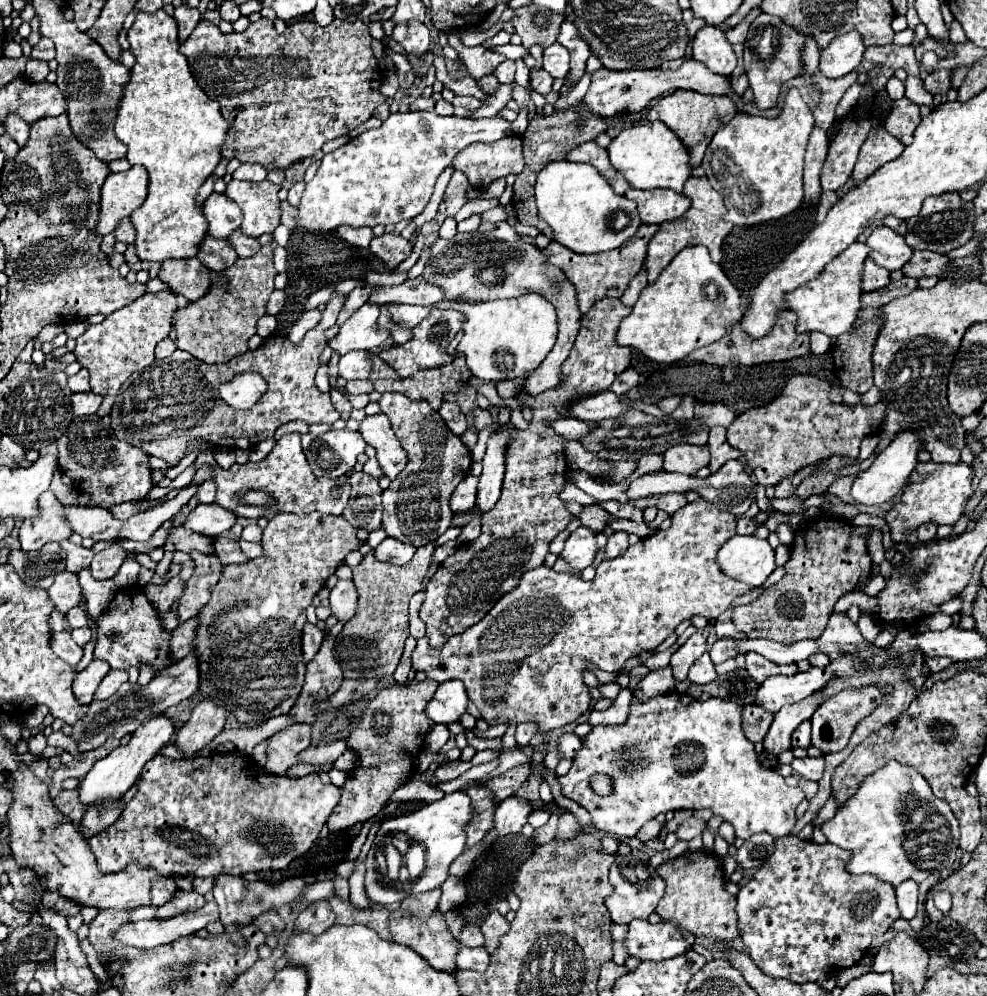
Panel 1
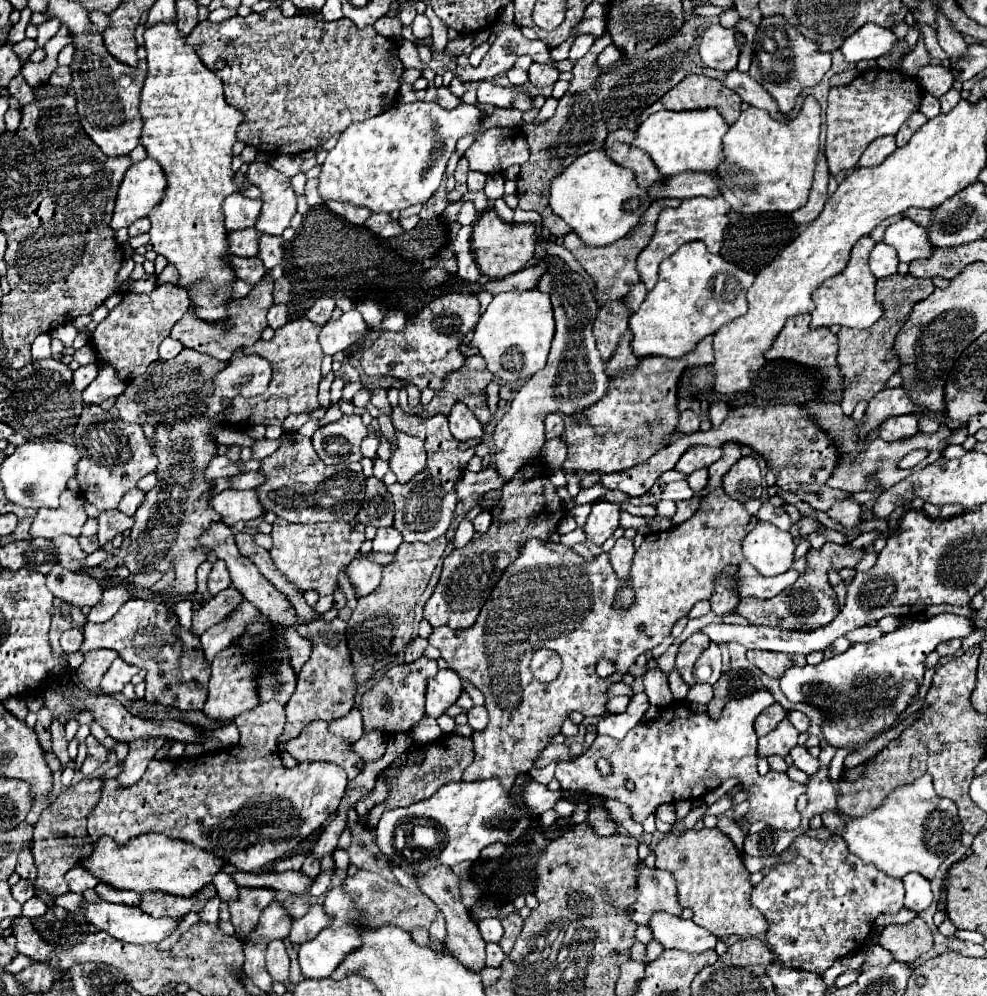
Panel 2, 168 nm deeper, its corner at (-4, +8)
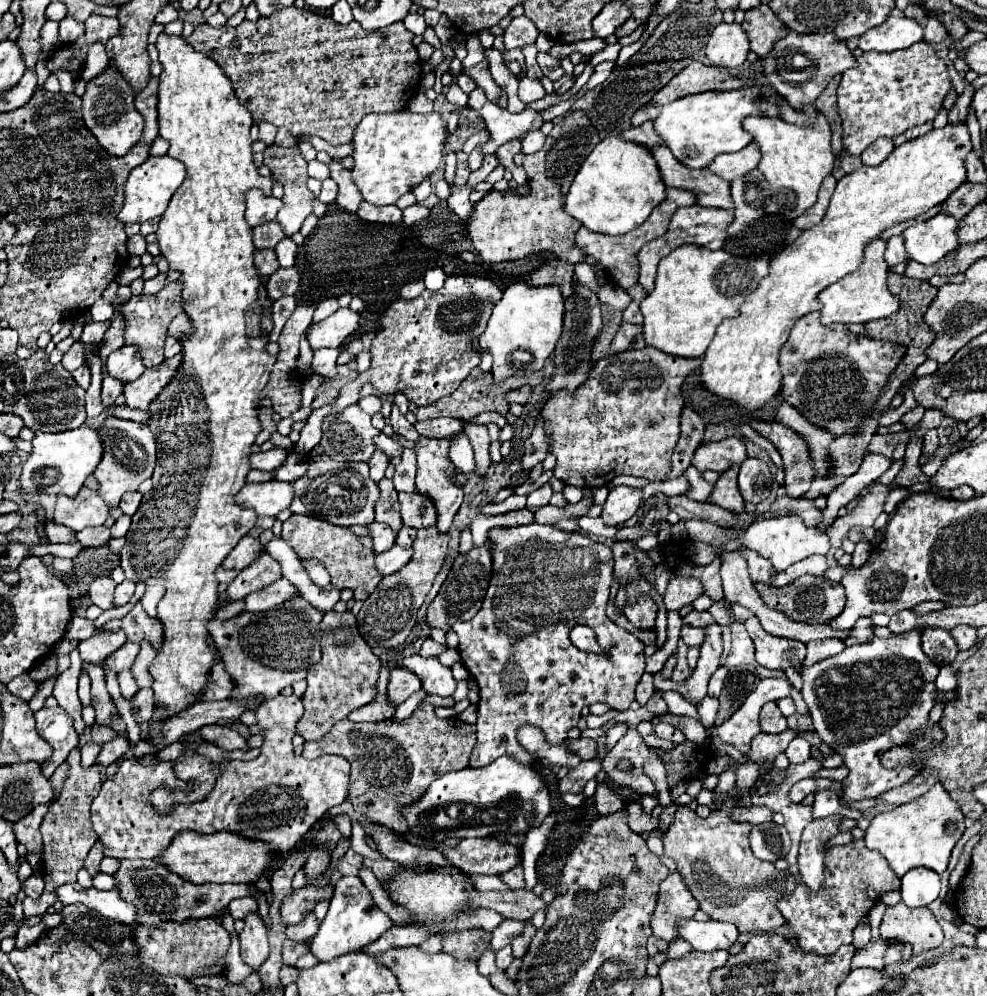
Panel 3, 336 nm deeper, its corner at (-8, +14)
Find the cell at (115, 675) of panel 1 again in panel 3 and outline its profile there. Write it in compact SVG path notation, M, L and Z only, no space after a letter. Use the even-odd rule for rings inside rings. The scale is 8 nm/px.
M126 642L122 648L118 648L114 654L110 654L104 664L106 664L106 668L110 668L114 672L122 672L124 668L132 668L138 652L140 652L140 644Z

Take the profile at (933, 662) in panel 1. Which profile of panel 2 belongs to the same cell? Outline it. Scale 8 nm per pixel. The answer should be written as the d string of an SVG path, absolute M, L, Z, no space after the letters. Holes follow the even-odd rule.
M954 638L954 640L950 640L950 642L942 642L942 644L936 648L936 652L938 652L940 656L952 656L952 654L956 654L956 652L960 650L960 646L962 646L962 640Z

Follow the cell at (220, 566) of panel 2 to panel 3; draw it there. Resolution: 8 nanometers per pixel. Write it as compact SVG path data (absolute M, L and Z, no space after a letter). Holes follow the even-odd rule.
M246 534L246 538L242 538L242 542L238 542L238 546L226 556L222 568L236 570L236 572L244 570L246 566L250 566L256 560L256 550L260 550L260 548L262 548L262 544Z

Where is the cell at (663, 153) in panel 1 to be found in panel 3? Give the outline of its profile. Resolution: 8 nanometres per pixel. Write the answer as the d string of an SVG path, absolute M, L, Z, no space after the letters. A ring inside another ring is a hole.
M744 86L734 92L702 92L694 96L678 98L666 104L660 116L654 120L656 134L672 150L672 154L688 168L706 168L718 154L738 152L750 144L752 136L744 132L742 120L746 116L762 114L756 100L762 98L760 90Z

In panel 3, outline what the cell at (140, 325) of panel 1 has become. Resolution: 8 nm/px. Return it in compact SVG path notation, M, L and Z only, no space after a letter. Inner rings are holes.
M170 282L170 286L164 286L154 296L140 294L140 296L132 296L126 304L122 304L124 340L128 346L136 346L140 350L140 356L146 368L158 366L164 360L164 340L168 336L168 326L178 314L184 312L184 302L180 292L182 292L182 284Z

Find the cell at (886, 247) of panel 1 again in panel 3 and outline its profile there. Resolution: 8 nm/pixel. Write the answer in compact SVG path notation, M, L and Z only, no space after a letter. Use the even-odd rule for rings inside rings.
M944 212L908 226L902 232L908 260L916 260L920 264L938 262L950 250L958 248L956 228L958 220Z

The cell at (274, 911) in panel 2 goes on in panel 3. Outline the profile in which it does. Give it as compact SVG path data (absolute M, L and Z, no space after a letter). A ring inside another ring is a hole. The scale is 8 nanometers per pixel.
M306 886L300 890L294 890L290 896L284 898L282 906L280 906L280 918L286 926L290 924L298 924L308 912L314 910L318 900L330 898L332 896L332 886L324 886L324 888L314 888L314 886Z

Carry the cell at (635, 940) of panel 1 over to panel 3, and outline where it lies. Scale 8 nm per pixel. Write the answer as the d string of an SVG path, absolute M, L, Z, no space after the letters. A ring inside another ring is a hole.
M680 918L678 936L684 938L698 952L712 952L730 948L738 938L738 930L734 924L728 922L696 922L692 918Z

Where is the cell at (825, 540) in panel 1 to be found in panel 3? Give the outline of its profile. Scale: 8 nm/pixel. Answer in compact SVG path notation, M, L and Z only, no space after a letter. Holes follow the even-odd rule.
M816 578L814 582L808 582L808 584L792 582L778 590L774 590L774 586L768 586L768 584L756 584L756 590L758 590L760 598L766 602L766 606L786 614L786 618L790 618L794 622L806 622L806 624L824 624L824 622L836 618L846 604L844 588L838 586L838 582L830 582L826 578Z

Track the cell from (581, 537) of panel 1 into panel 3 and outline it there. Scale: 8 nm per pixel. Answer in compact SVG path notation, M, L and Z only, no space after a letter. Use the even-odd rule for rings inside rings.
M616 486L610 490L600 518L606 526L620 526L628 518L632 518L642 504L640 488L628 488L628 486Z

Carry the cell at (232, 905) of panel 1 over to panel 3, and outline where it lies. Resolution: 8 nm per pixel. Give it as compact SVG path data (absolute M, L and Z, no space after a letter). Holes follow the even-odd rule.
M248 914L244 918L244 930L240 932L240 952L242 960L252 966L254 970L260 968L260 964L268 958L268 938L266 938L266 926L260 914Z

